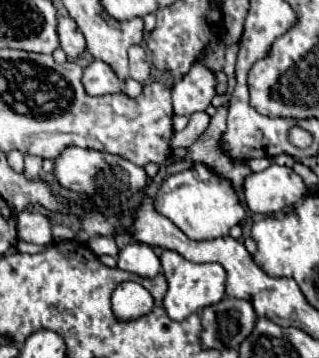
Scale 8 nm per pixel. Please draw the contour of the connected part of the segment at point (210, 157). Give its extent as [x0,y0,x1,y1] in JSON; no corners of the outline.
[185,105,251,191]

